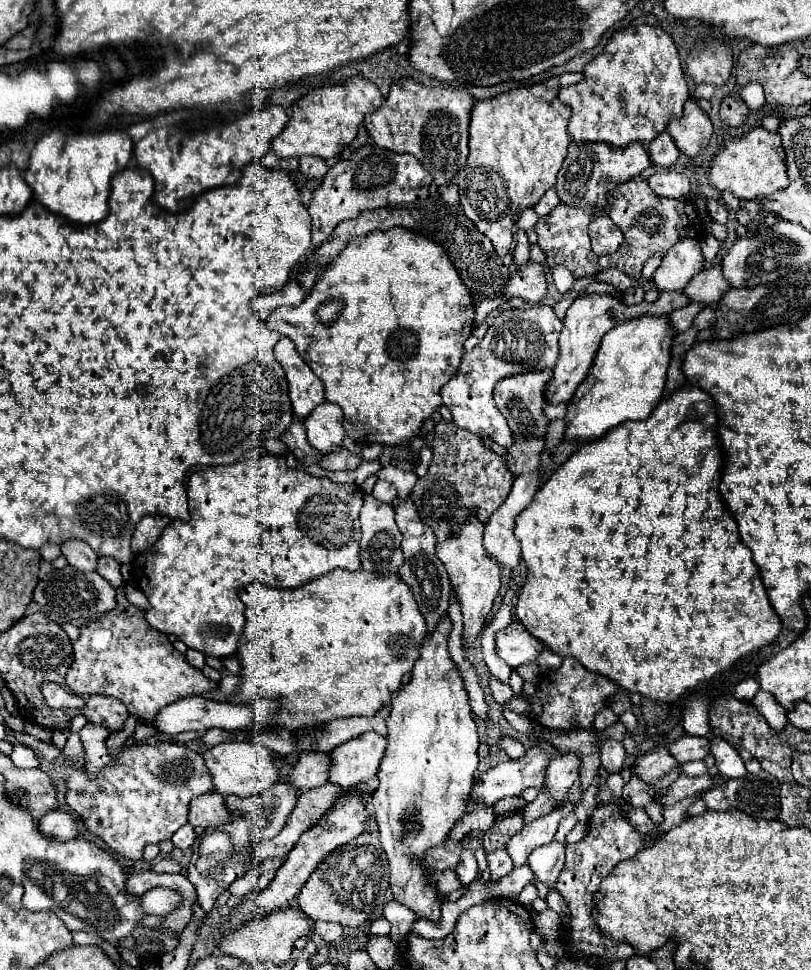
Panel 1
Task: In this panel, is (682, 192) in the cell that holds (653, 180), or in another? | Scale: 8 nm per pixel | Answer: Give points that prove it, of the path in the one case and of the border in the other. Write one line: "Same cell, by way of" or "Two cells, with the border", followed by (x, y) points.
Same cell, by way of (677, 185)

